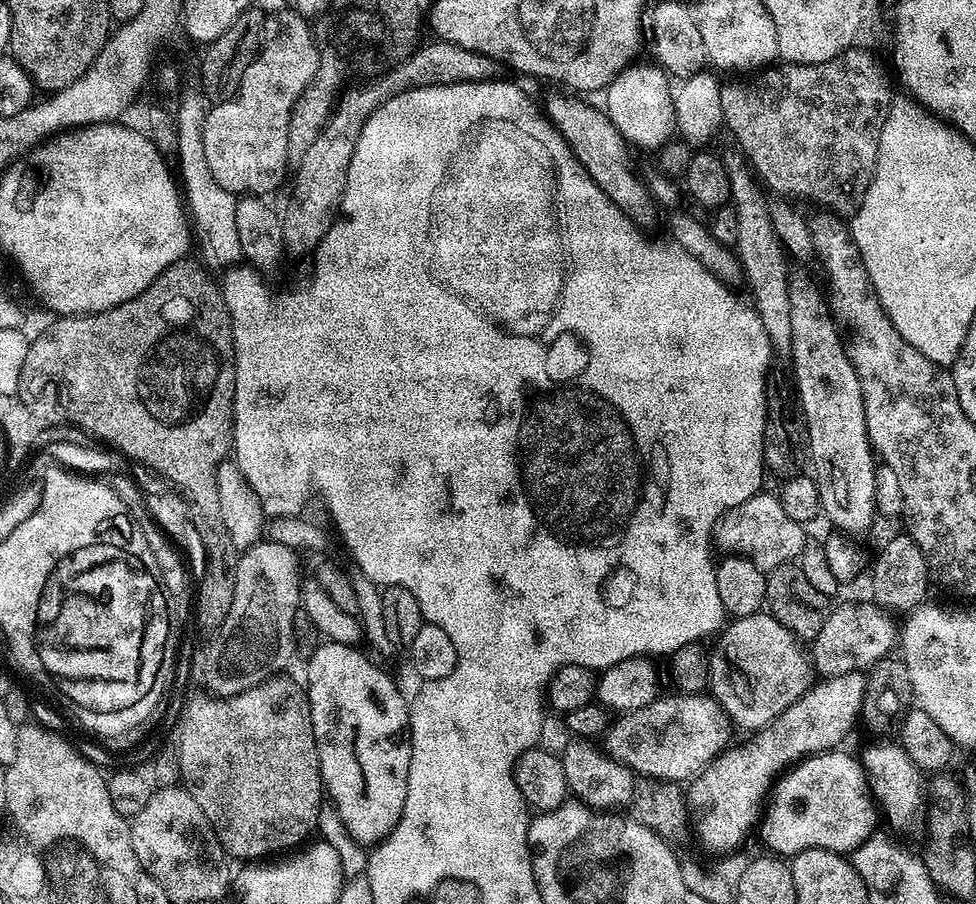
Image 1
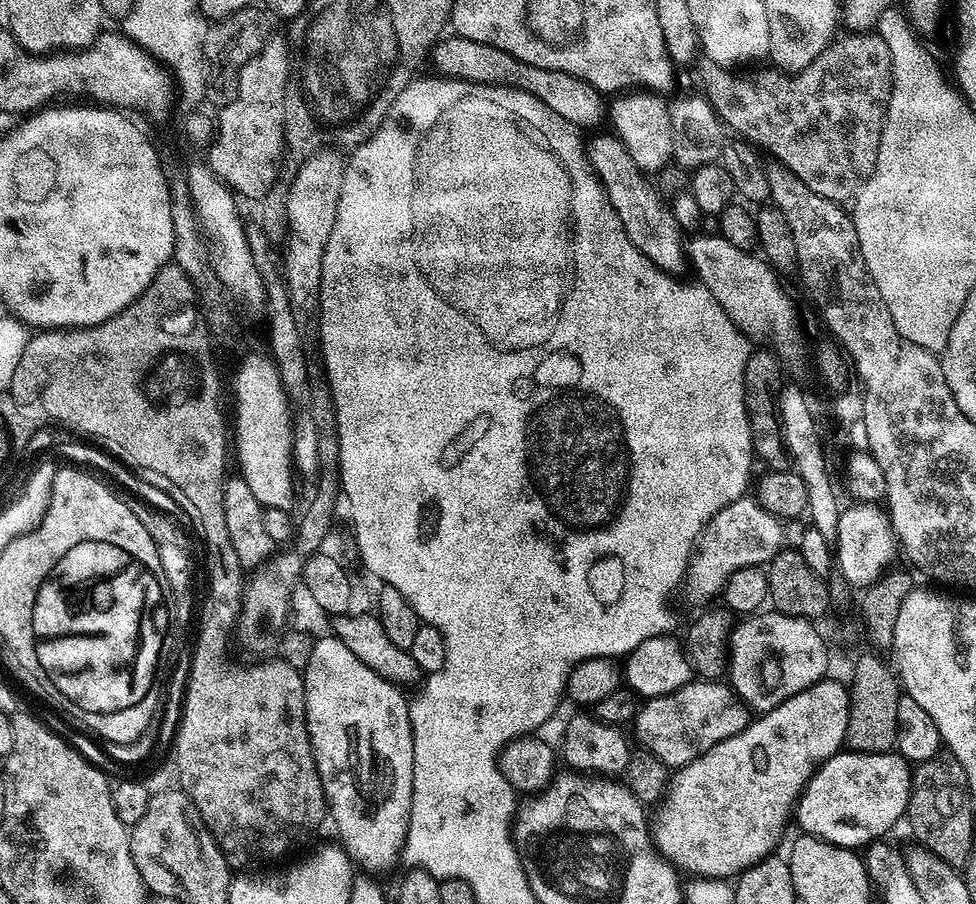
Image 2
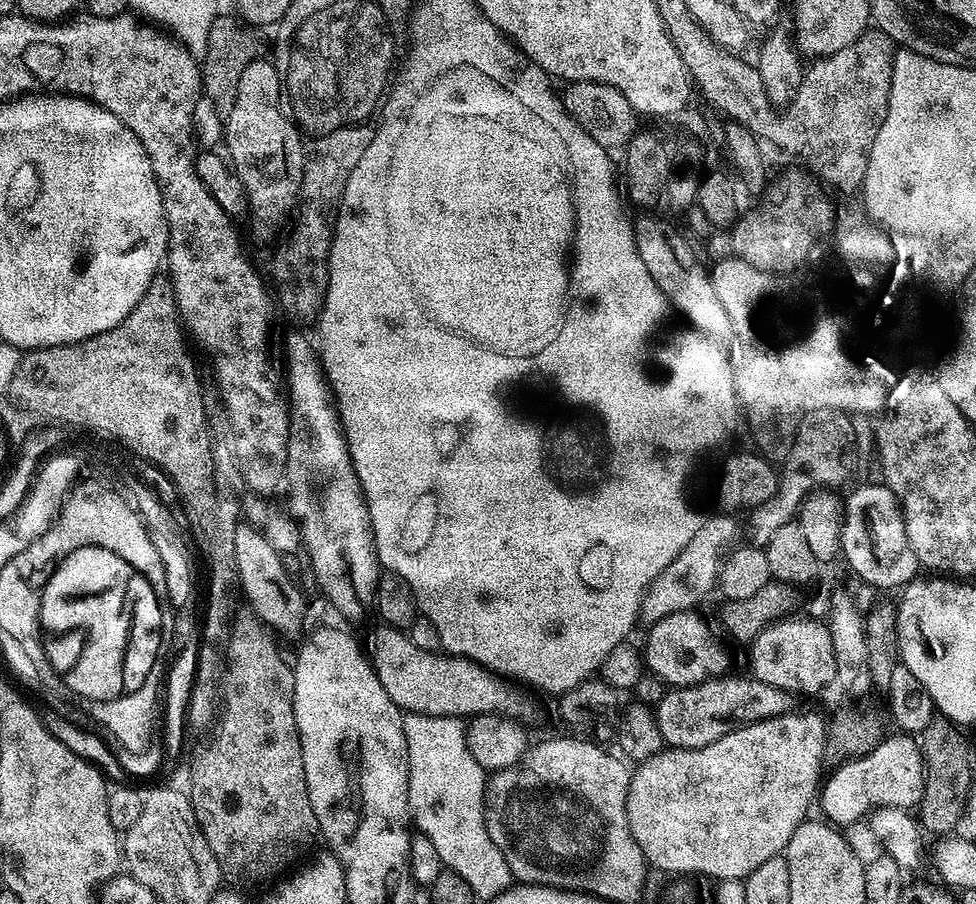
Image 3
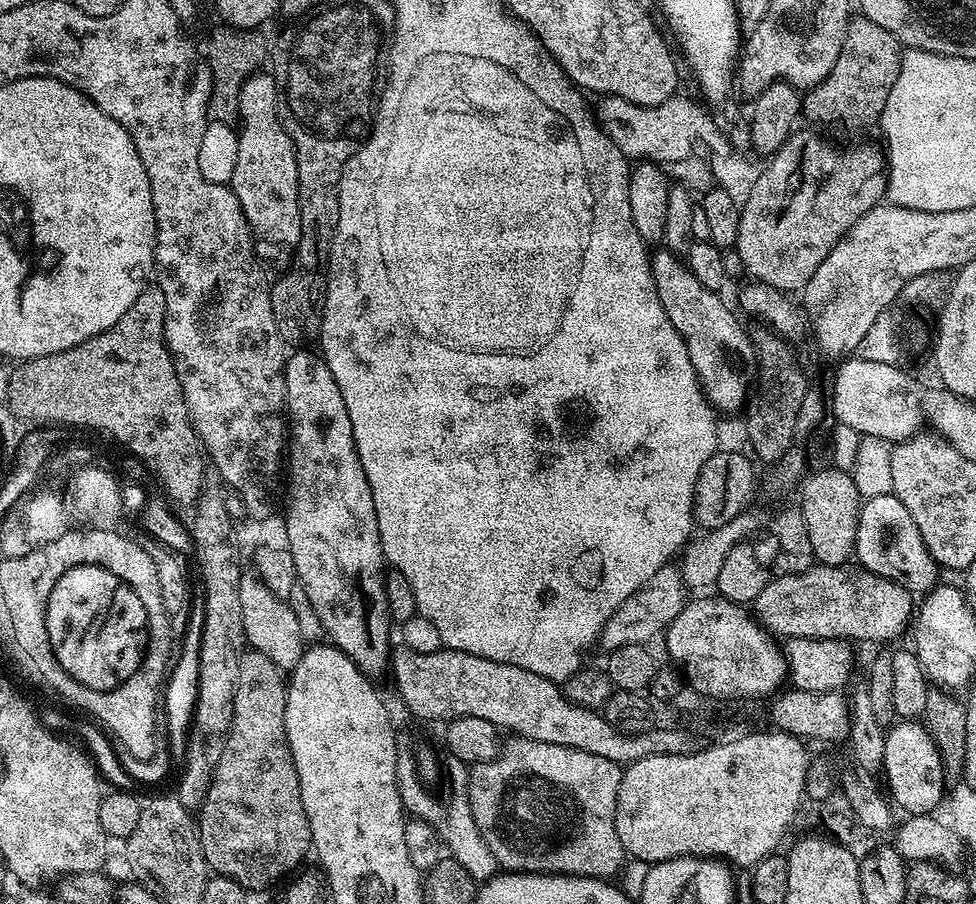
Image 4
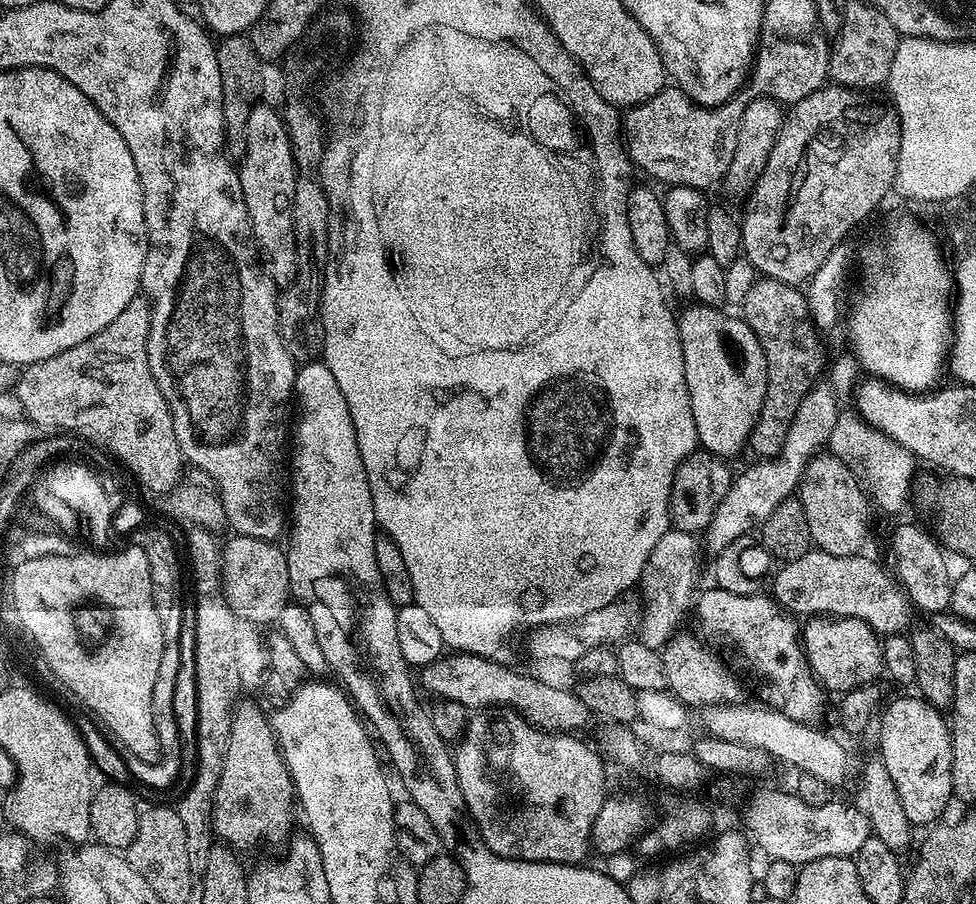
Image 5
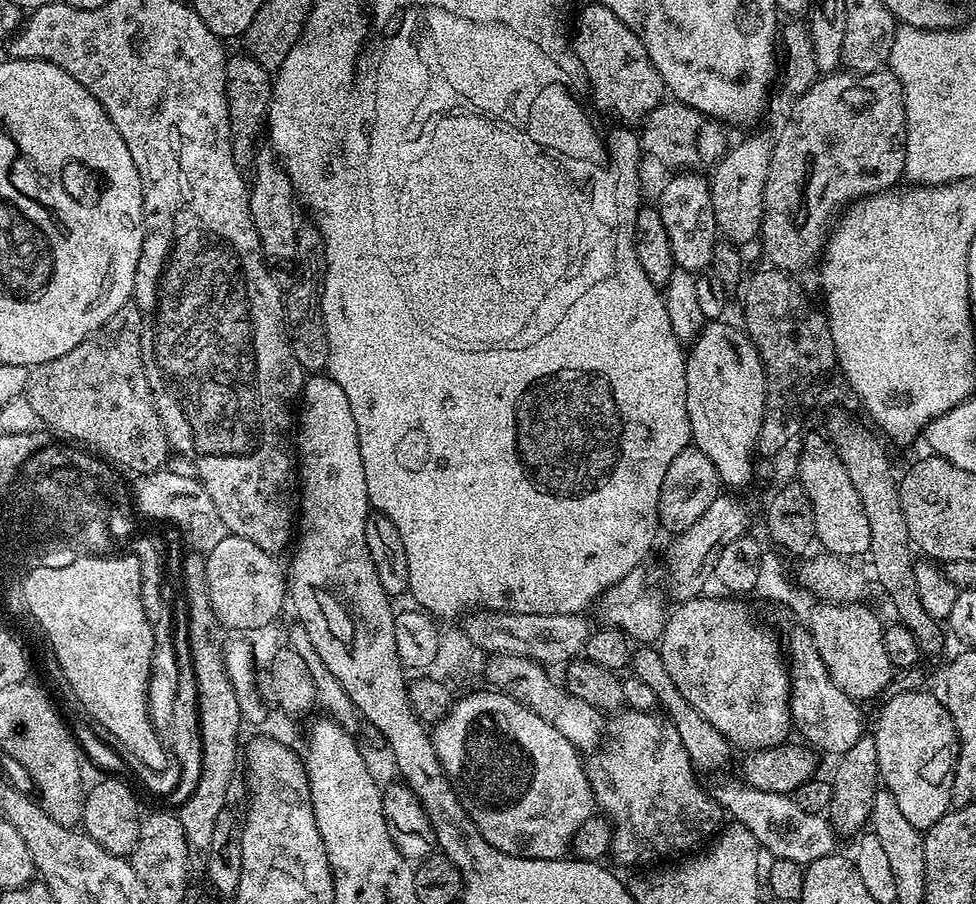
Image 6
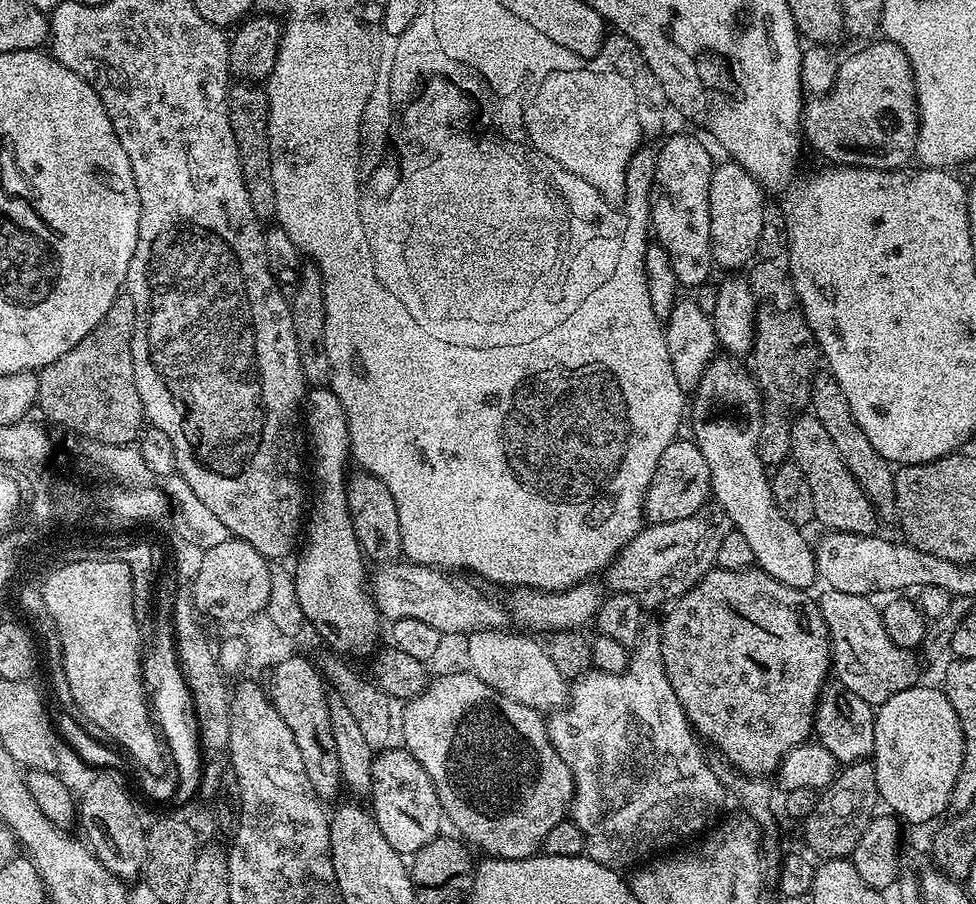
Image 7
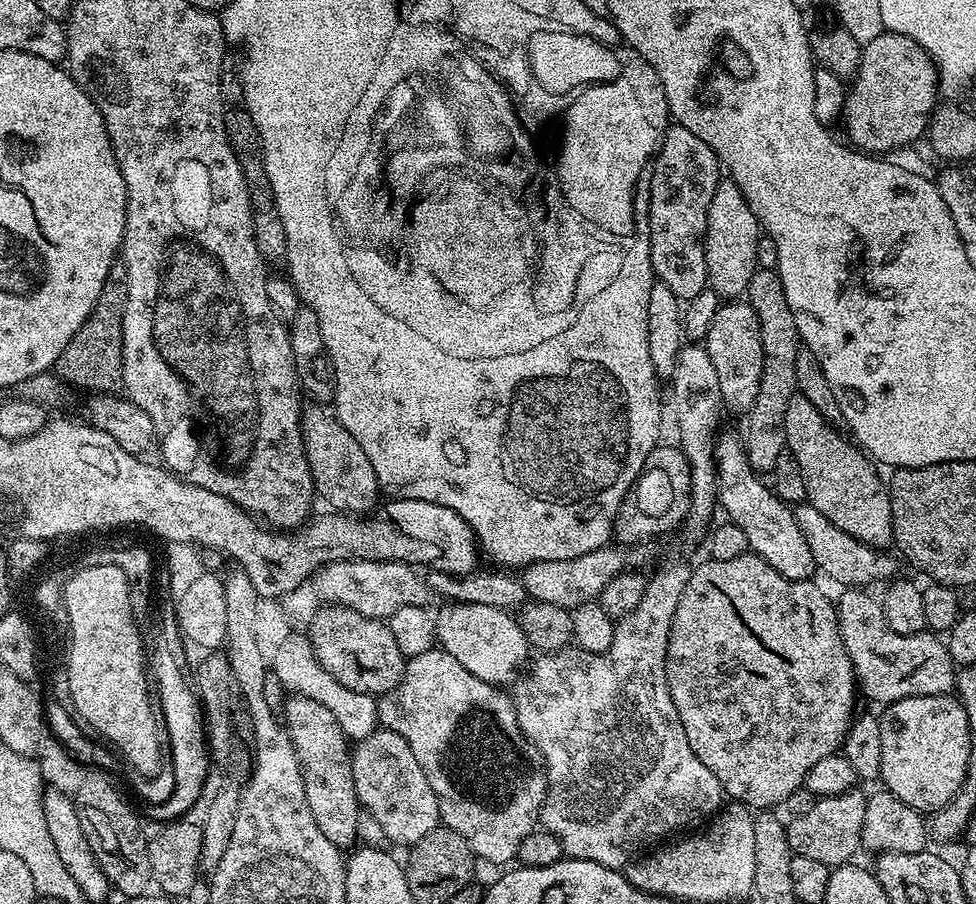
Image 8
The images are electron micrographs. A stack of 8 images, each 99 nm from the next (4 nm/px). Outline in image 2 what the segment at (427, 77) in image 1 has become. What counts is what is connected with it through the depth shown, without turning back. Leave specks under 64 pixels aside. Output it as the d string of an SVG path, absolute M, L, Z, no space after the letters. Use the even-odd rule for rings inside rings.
M455 34L445 35L436 41L430 52L430 63L441 76L449 76L452 80L465 80L475 84L493 84L499 88L517 88L538 102L546 102L554 114L566 118L581 130L596 128L606 120L606 100L601 92L590 82L578 78L574 74L566 74L558 70L546 70L542 66L530 66L530 62L522 62L514 58L514 54L506 54L506 50L498 50L498 46L490 46L486 42L474 42L470 38L462 38Z

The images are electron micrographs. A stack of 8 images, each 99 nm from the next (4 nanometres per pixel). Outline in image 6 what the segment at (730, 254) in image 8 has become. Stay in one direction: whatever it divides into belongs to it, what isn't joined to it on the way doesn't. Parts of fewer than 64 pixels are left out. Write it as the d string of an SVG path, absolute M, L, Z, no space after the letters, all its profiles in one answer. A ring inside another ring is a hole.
M756 132L738 141L733 148L731 145L711 169L710 194L719 235L737 246L744 246L747 240L755 241L759 237L764 213L766 174L770 170L773 143L771 135L768 137L764 132Z

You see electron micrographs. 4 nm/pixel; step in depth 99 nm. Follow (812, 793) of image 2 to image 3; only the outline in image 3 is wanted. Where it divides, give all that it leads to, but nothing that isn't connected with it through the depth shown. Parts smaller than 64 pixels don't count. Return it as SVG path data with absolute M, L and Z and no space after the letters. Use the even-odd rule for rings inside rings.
M895 734L896 736L889 735L887 738L881 740L879 746L877 748L873 748L871 750L865 751L863 754L857 756L855 759L847 759L843 764L839 765L835 769L836 772L832 777L825 779L823 781L822 787L818 792L818 808L820 804L820 808L824 813L822 813L823 819L827 821L827 823L833 826L845 826L844 824L852 824L855 820L860 820L869 815L873 810L877 810L879 808L906 808L909 810L915 809L917 805L920 803L920 799L922 798L922 790L924 789L924 759L922 758L922 754L920 753L920 745L917 743L915 739L911 735L908 734Z

